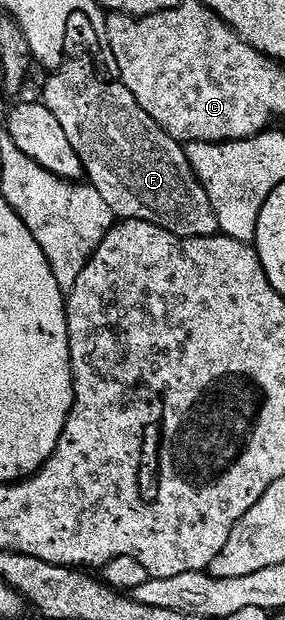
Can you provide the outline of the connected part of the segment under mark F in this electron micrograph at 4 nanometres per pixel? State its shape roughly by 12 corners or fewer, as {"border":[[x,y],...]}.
{"border":[[96,44],[40,95],[117,220],[220,230],[185,146]]}

